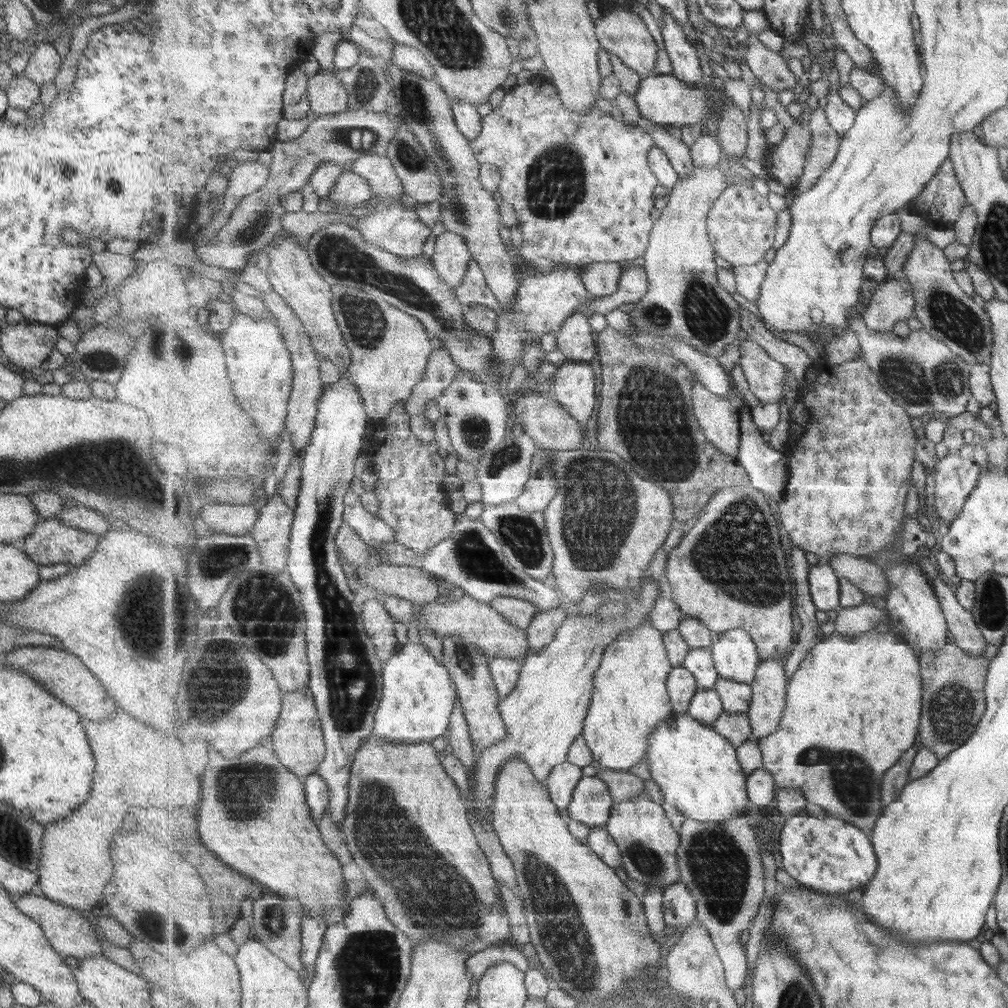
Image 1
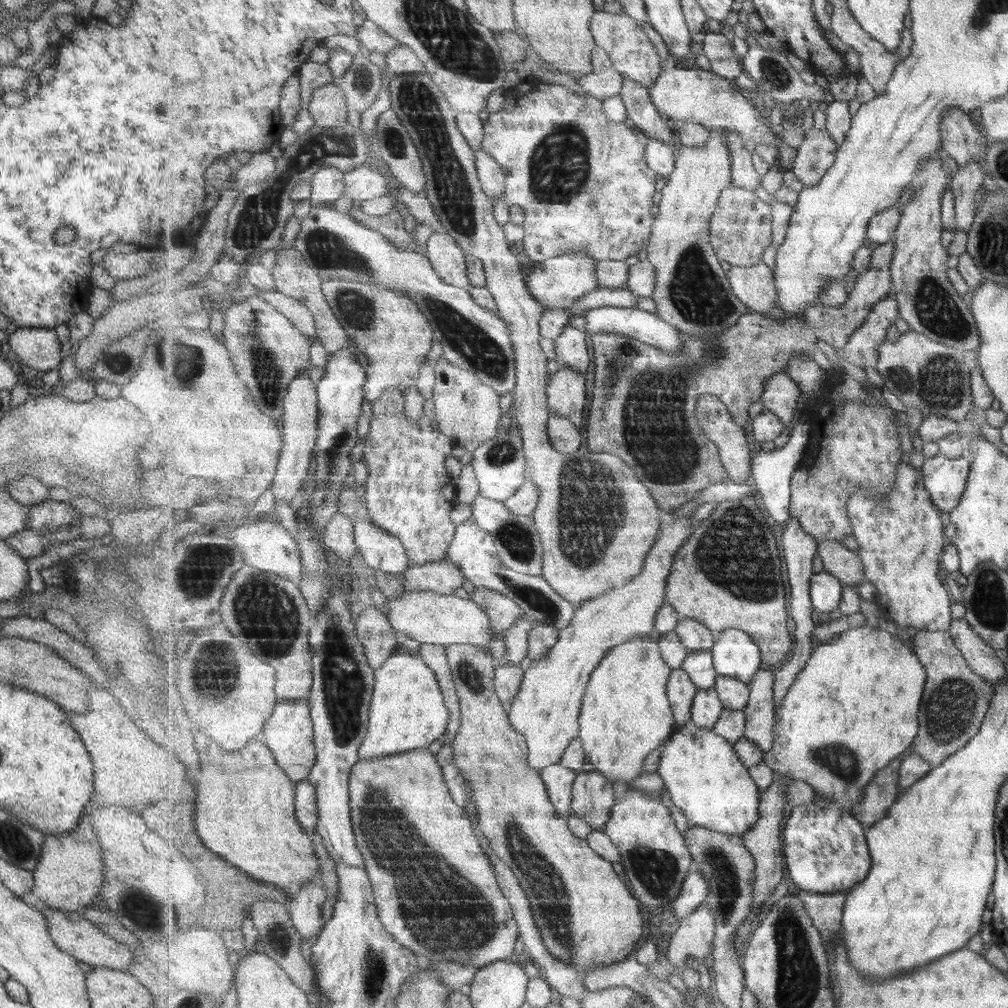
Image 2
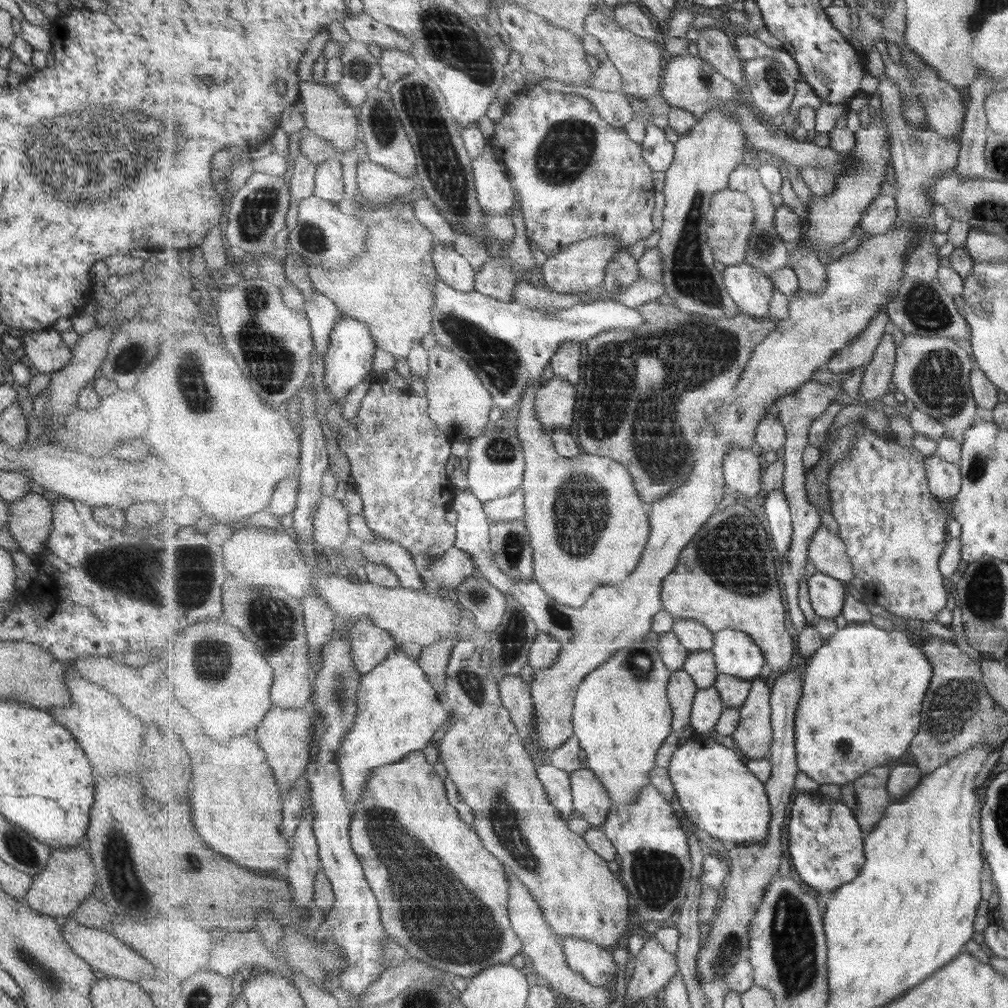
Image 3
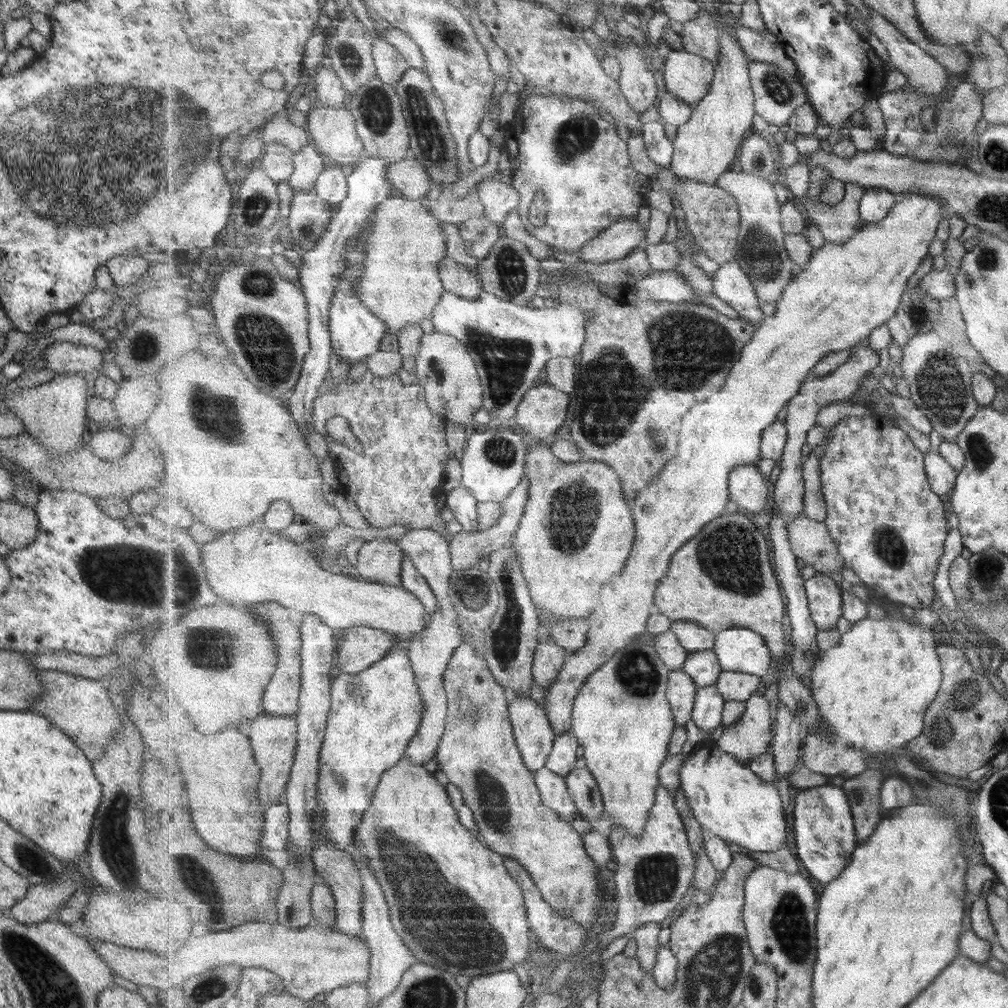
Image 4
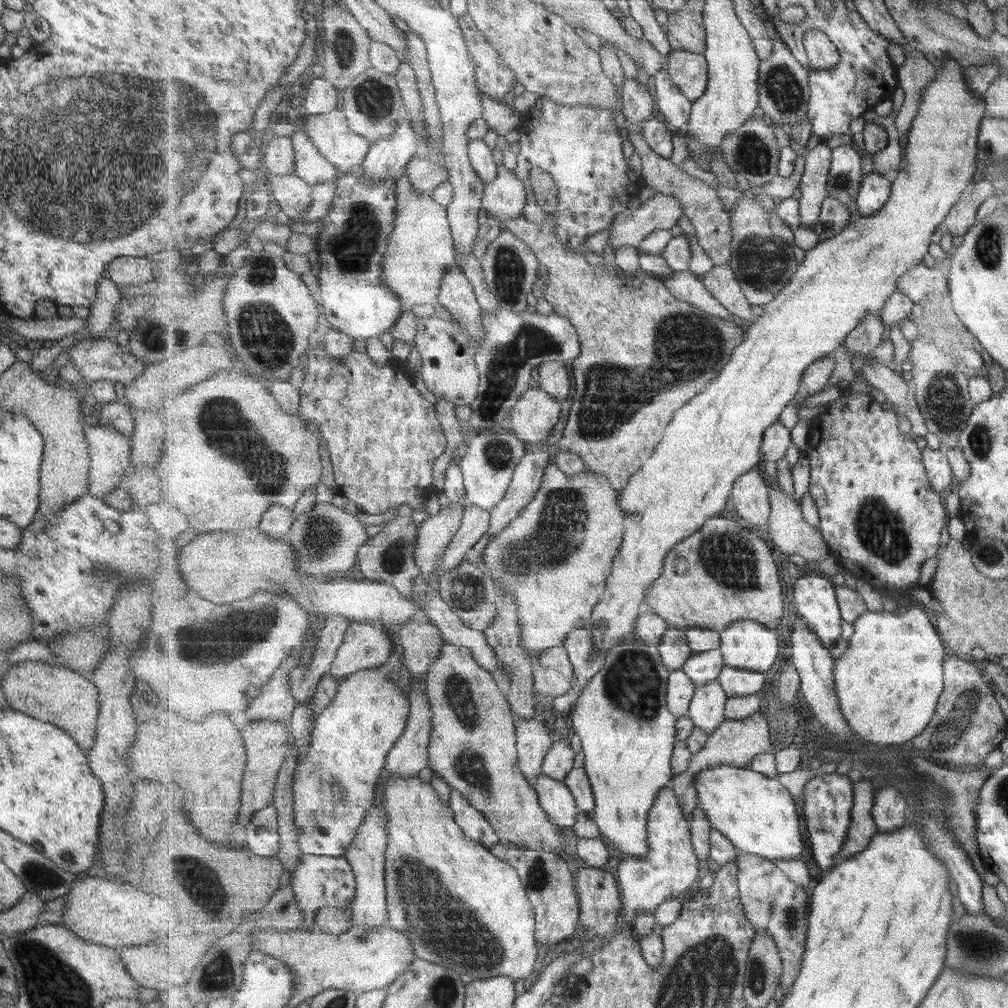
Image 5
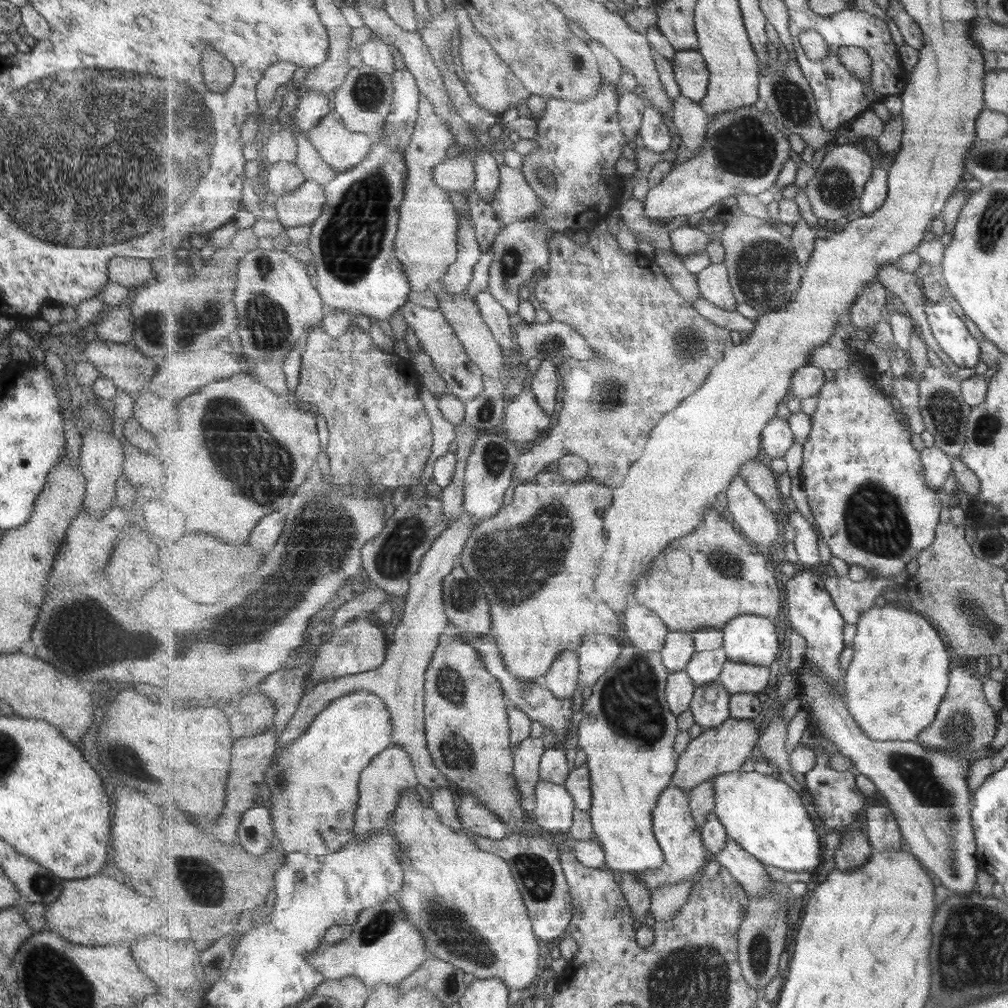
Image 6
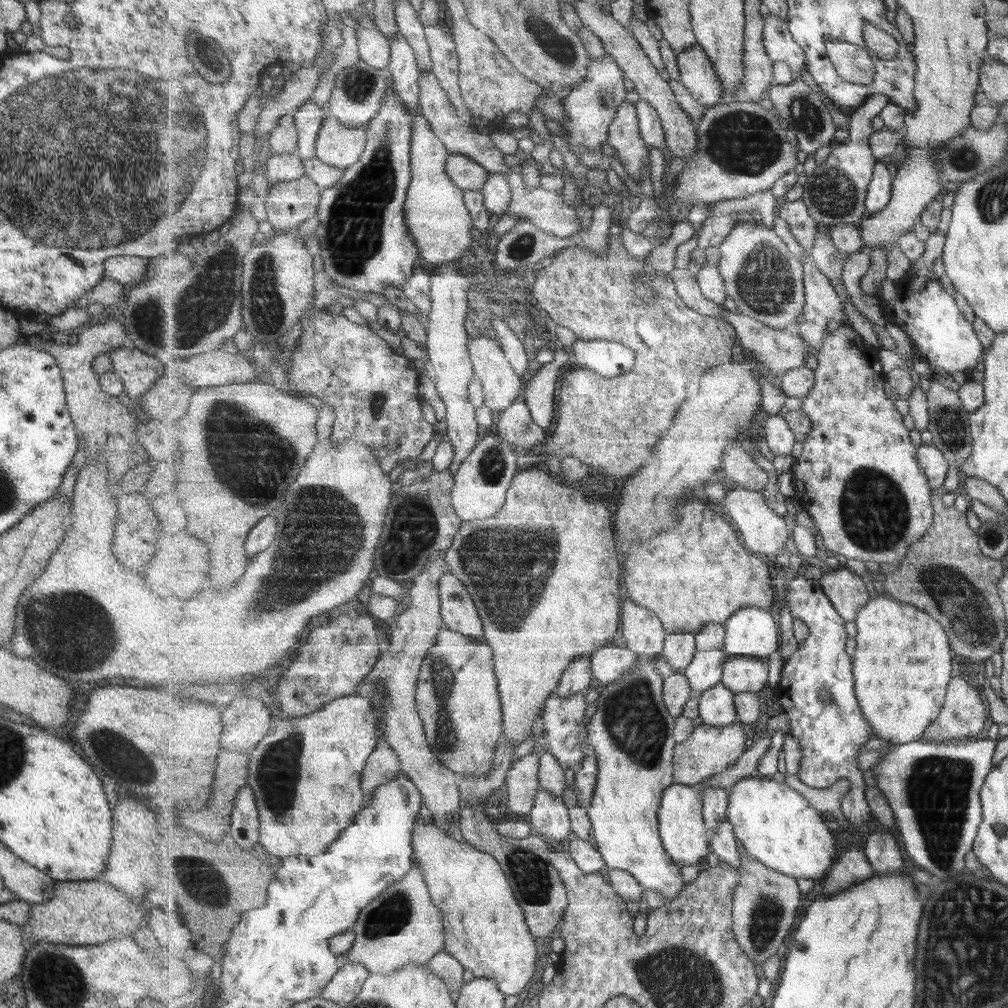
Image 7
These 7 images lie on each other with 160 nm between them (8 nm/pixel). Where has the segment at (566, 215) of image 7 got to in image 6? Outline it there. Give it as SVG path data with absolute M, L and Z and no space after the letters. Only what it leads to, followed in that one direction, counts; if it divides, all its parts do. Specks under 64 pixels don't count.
M500 166L501 186L492 206L503 225L529 220L543 210L543 201L524 176L522 169Z

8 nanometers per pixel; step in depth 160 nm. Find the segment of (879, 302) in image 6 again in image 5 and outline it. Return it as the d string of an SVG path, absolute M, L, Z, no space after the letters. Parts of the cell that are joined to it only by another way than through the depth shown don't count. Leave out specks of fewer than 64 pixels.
M867 315L859 326L846 338L845 346L851 354L868 355L872 353L883 338L885 325L880 316Z

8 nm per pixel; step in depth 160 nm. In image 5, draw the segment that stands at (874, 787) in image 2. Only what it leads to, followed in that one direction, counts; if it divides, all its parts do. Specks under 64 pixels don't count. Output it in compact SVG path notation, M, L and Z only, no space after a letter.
M862 779L854 782L853 786L855 792L853 819L846 844L840 854L845 859L867 850L871 839L880 832L874 817L876 794L873 792L873 785L868 780Z

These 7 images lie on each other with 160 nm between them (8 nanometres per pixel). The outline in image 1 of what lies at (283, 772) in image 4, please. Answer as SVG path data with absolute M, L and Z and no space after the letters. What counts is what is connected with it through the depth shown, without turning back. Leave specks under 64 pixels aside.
M309 686L297 692L283 692L283 714L279 717L278 726L271 736L275 752L287 768L291 769L299 780L305 783L309 775L318 772L320 764L326 759L326 740L324 738L318 708L314 694Z

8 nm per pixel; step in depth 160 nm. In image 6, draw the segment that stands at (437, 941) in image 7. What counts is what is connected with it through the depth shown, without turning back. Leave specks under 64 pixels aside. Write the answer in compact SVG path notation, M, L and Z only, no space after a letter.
M397 895L390 897L383 904L360 912L351 937L335 944L323 942L316 952L312 952L308 961L326 980L356 976L370 988L378 984L400 984L433 957L426 947L423 933L407 917Z

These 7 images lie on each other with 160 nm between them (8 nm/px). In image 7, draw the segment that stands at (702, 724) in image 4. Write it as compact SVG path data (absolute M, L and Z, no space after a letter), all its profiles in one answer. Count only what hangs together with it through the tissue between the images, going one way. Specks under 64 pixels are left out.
M722 683L700 694L698 696L699 709L703 723L715 727L741 723L733 698L735 698L735 693Z

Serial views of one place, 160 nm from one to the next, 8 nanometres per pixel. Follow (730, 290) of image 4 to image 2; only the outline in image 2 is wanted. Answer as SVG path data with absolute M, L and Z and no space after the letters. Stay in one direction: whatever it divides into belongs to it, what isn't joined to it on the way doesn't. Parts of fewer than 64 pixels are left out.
M767 264L731 266L727 273L734 293L751 312L768 316L779 304L774 269Z

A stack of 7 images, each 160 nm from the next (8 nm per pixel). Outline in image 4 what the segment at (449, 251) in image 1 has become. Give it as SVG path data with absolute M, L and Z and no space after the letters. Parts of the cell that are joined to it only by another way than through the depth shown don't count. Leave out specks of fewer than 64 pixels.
M443 257L439 262L440 276L447 291L467 300L477 300L484 291L478 276L463 263L451 257Z

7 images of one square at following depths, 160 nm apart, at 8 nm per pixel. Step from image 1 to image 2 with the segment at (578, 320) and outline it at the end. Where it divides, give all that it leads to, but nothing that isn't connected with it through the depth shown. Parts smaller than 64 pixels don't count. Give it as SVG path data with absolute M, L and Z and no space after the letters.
M567 325L565 330L554 340L557 361L560 366L577 369L582 373L589 368L591 356L587 348L587 334Z

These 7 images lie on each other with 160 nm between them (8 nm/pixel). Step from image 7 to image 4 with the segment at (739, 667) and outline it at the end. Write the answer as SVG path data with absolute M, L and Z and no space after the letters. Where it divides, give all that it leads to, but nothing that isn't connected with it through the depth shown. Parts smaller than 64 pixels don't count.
M724 671L716 687L726 701L746 702L759 691L761 677L743 672Z

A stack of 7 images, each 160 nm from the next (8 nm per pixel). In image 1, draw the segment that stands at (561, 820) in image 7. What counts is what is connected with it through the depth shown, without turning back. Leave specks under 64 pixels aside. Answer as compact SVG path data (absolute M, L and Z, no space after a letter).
M567 760L565 763L556 766L547 779L546 785L550 797L565 818L570 816L568 808L577 785L583 778L583 768Z

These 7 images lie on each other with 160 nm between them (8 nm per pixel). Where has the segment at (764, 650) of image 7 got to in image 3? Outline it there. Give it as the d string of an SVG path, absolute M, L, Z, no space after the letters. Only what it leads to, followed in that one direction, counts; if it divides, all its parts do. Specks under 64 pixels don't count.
M727 628L714 633L712 652L715 654L719 674L737 676L745 681L753 681L760 677L761 668L766 665L766 657L763 655L762 649L755 644L754 637L741 630Z

